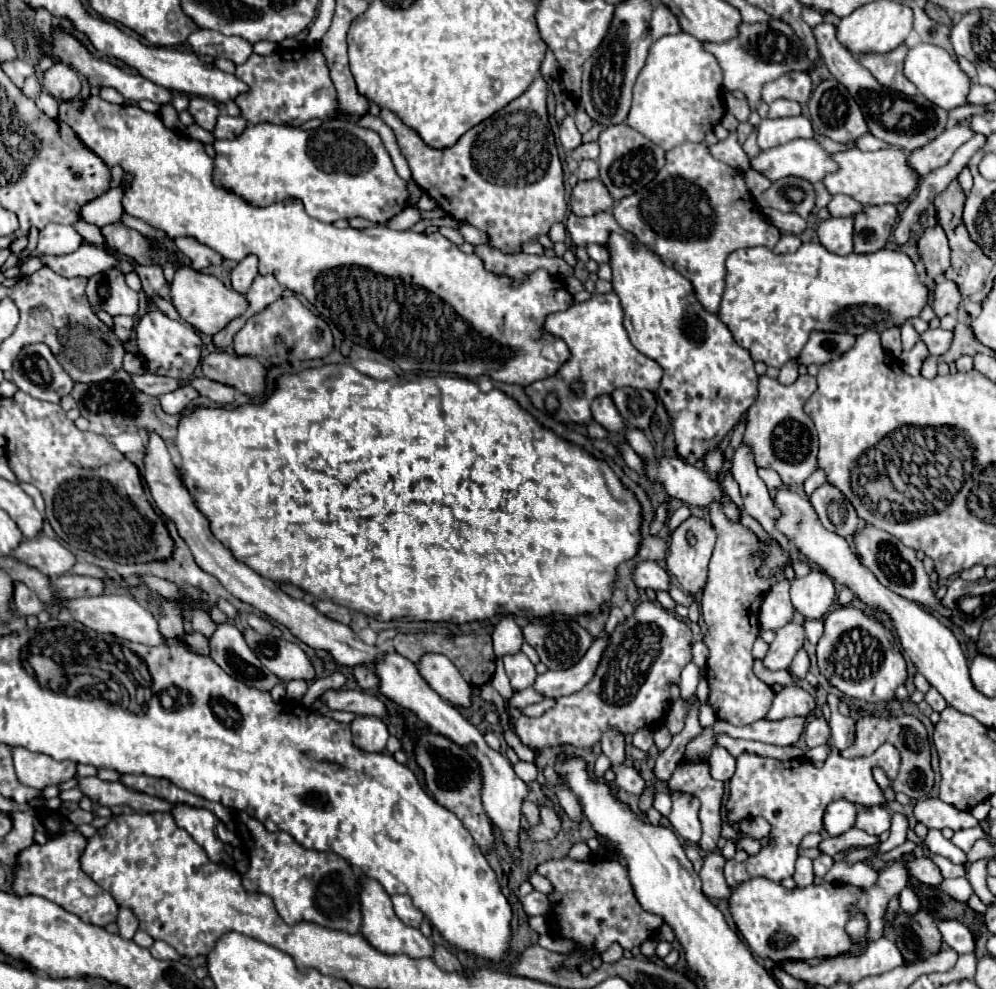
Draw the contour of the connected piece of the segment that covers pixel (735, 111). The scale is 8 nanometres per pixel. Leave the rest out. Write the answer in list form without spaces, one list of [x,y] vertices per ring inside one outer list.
[[[723,88],[721,92],[727,112],[733,114],[737,120],[749,120],[751,110],[749,110],[749,106],[747,106],[747,100],[737,100],[737,98],[733,98],[731,93],[725,88]]]

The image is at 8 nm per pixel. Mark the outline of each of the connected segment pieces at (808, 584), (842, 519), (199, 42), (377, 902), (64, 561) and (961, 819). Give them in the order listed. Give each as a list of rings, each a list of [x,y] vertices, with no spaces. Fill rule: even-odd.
[[[815,568],[805,578],[793,580],[791,602],[807,620],[821,620],[829,612],[833,600],[835,586],[825,572]]]
[[[825,482],[811,494],[811,504],[821,520],[821,524],[843,538],[849,538],[859,528],[859,516],[851,502],[841,494],[839,488]]]
[[[197,30],[187,38],[187,44],[197,54],[227,58],[235,64],[243,64],[253,52],[253,44],[249,44],[247,40],[239,36],[225,36],[215,30]]]
[[[363,878],[363,894],[361,894],[361,910],[363,910],[363,928],[361,934],[367,942],[385,954],[407,954],[411,958],[431,956],[431,942],[421,934],[421,930],[405,926],[391,906],[391,896],[383,890],[377,880]]]
[[[39,536],[37,540],[25,540],[13,550],[13,556],[29,566],[35,566],[49,578],[57,578],[71,572],[77,562],[71,550],[47,536]]]
[[[927,798],[915,804],[915,818],[917,822],[923,822],[927,828],[951,828],[951,830],[963,830],[973,828],[979,822],[971,816],[971,812],[957,810],[951,804],[941,802],[939,798]]]

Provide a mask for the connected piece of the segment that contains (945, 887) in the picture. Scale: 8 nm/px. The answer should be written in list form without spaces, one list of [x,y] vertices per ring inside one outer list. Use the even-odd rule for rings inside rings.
[[[967,878],[943,880],[941,890],[943,890],[945,894],[949,894],[951,898],[959,900],[959,902],[967,902],[967,900],[971,898],[971,894],[973,894],[973,888],[971,888],[971,884],[969,884],[969,880],[967,880]]]

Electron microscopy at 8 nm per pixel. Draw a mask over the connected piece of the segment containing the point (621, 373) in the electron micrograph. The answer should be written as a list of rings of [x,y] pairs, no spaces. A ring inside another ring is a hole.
[[[615,292],[609,294],[597,294],[587,302],[573,304],[565,312],[555,312],[545,320],[545,330],[563,338],[571,350],[569,362],[559,370],[559,374],[539,380],[531,386],[527,386],[527,394],[533,400],[535,408],[543,408],[543,400],[547,392],[555,392],[561,406],[557,414],[553,414],[561,422],[577,422],[577,424],[587,424],[591,420],[589,416],[589,406],[593,398],[601,394],[611,394],[617,388],[641,388],[641,390],[651,390],[655,392],[659,388],[663,368],[641,354],[629,340],[627,330],[623,326],[623,308],[619,304],[619,298]],[[579,382],[583,388],[583,396],[575,396],[573,384]],[[571,392],[571,394],[569,394]]]

